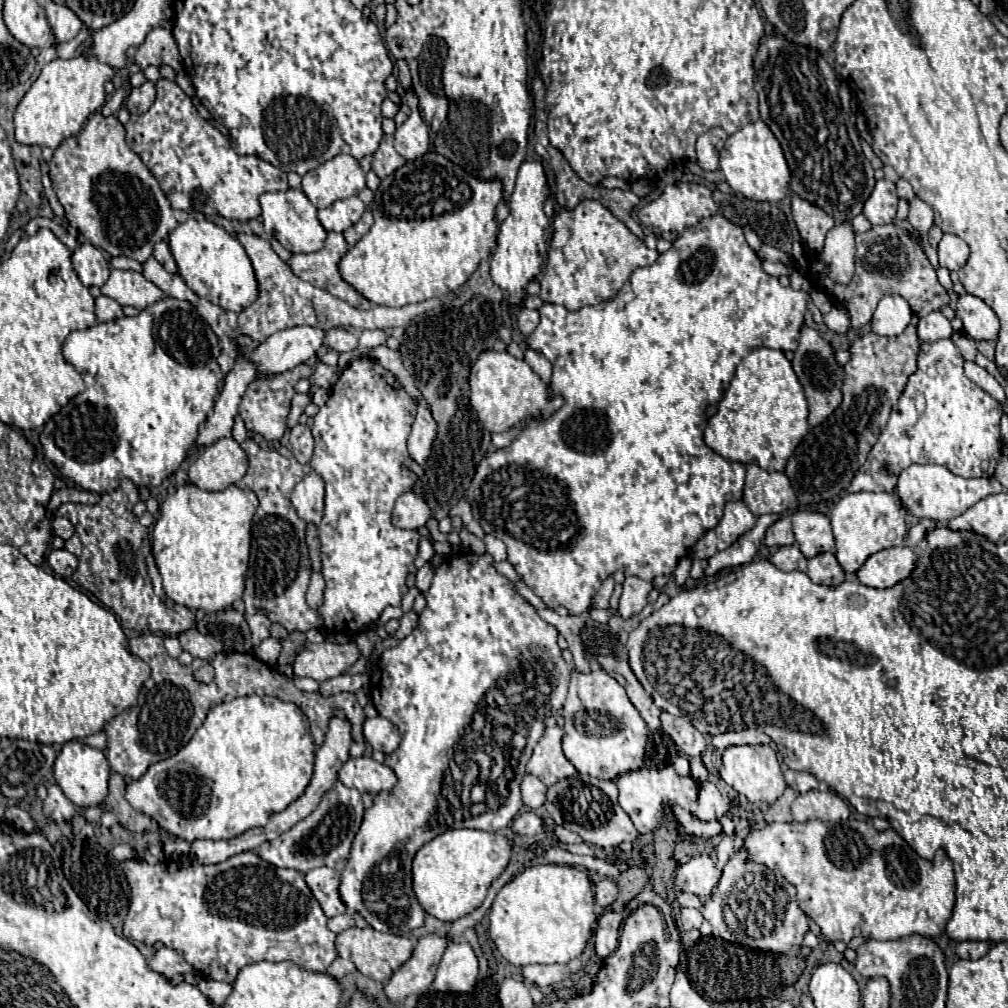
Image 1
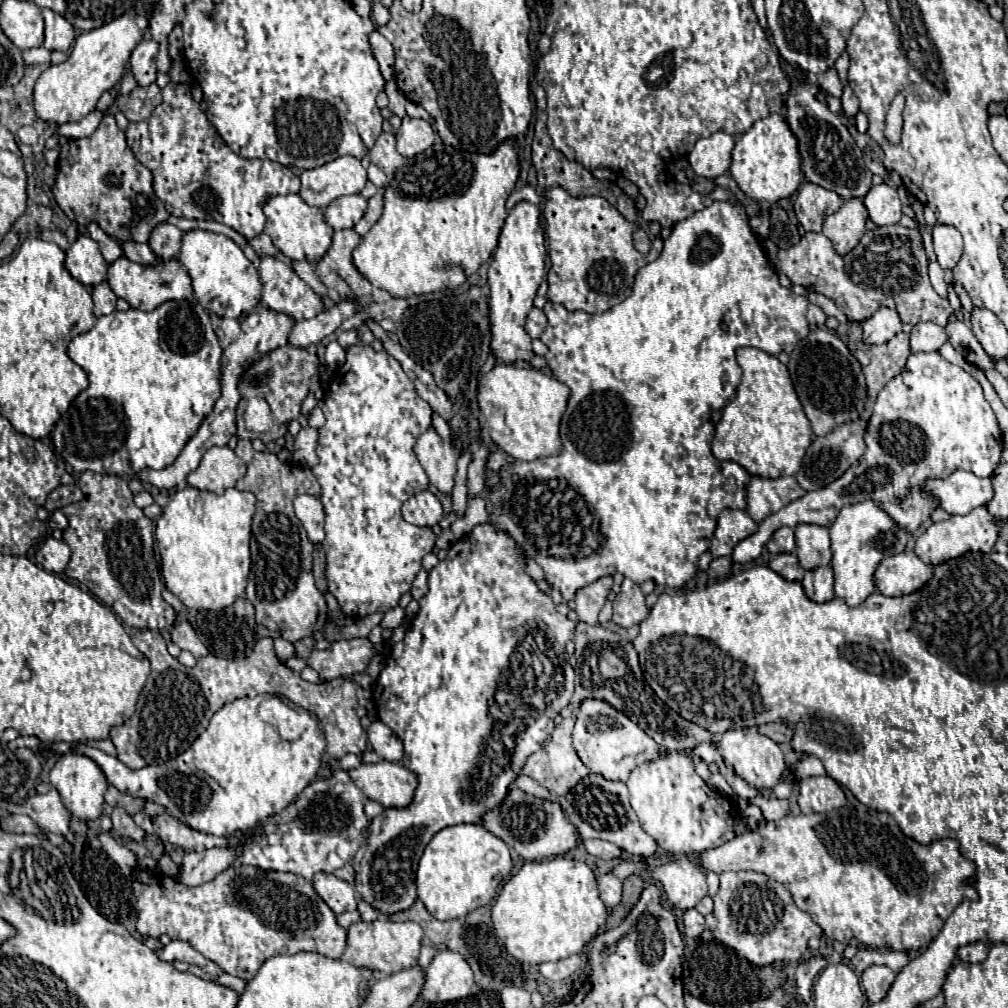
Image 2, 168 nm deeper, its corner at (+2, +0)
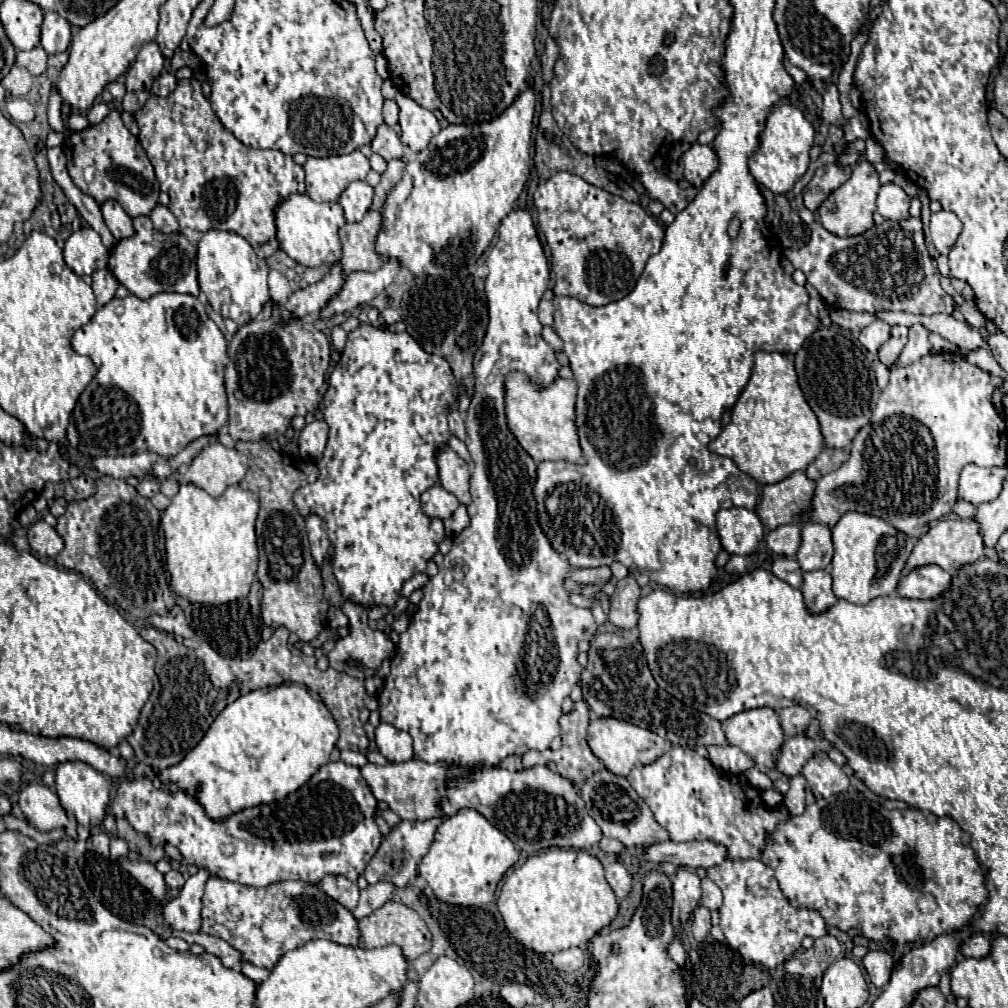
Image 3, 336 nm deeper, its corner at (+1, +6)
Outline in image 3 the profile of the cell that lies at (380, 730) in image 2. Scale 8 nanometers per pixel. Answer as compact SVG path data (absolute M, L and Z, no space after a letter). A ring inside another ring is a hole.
M381 722L375 728L375 742L379 752L389 762L407 762L413 758L413 740L407 732L393 728L387 722Z

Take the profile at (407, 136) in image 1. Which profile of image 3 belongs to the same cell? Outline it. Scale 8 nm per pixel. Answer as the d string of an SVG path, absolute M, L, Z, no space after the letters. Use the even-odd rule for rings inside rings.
M397 92L395 102L399 106L399 126L401 126L401 142L409 146L413 152L427 148L429 140L441 130L437 118L431 110L419 106L409 96Z

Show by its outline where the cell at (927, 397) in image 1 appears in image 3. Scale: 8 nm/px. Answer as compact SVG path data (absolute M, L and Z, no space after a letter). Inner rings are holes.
M929 354L929 356L923 356L921 360L909 364L909 366L897 366L893 364L891 366L891 380L889 380L889 386L881 392L879 396L879 402L871 414L871 422L861 428L857 432L857 436L853 438L853 444L851 444L851 456L847 462L843 462L843 466L835 472L829 472L825 476L821 476L817 480L817 488L815 488L815 496L811 500L811 506L805 514L797 516L797 522L819 522L819 524L827 524L827 526L835 526L837 520L849 512L849 510L857 510L857 512L865 512L865 514L873 514L873 516L879 516L883 518L885 522L889 522L891 526L895 526L897 530L905 532L907 536L921 536L923 534L923 526L931 520L937 520L945 514L951 514L951 506L955 504L957 500L957 478L959 478L959 472L965 464L977 464L977 466L1003 466L1007 464L1007 422L997 414L993 402L991 402L991 396L993 396L993 386L989 382L989 376L987 372L983 372L981 368L977 368L975 364L969 364L961 354Z

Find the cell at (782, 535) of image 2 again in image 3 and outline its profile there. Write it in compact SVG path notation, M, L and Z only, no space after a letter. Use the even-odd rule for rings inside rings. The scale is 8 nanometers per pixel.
M783 524L777 526L767 534L767 546L781 556L793 558L801 544L801 528L797 524Z

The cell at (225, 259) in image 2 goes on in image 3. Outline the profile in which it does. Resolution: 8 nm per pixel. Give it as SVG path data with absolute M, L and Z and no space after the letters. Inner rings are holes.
M209 230L197 242L199 288L207 296L213 310L223 318L231 318L237 324L247 324L263 312L263 306L269 302L267 272L267 264L259 260L251 244L235 232Z

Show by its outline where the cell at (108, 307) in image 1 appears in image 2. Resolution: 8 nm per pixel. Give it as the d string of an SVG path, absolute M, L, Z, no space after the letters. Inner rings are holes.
M108 282L98 284L92 290L92 298L94 298L94 316L104 316L104 314L112 314L116 310L116 294L112 292L112 288L108 286Z

